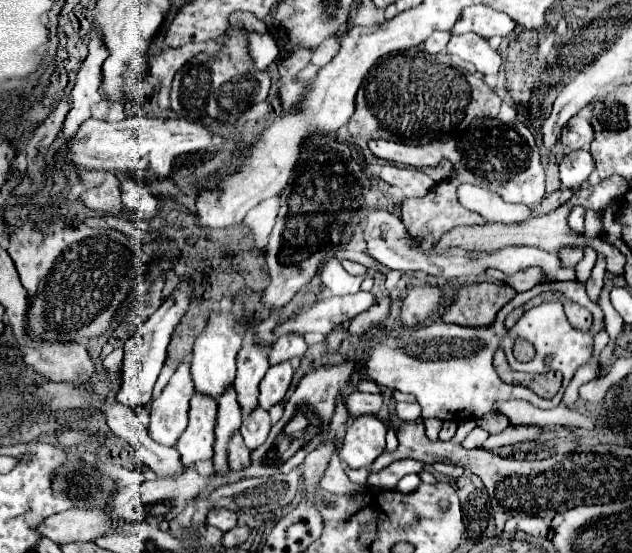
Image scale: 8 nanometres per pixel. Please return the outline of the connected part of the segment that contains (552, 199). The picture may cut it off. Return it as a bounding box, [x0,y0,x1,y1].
[534,190,572,214]

